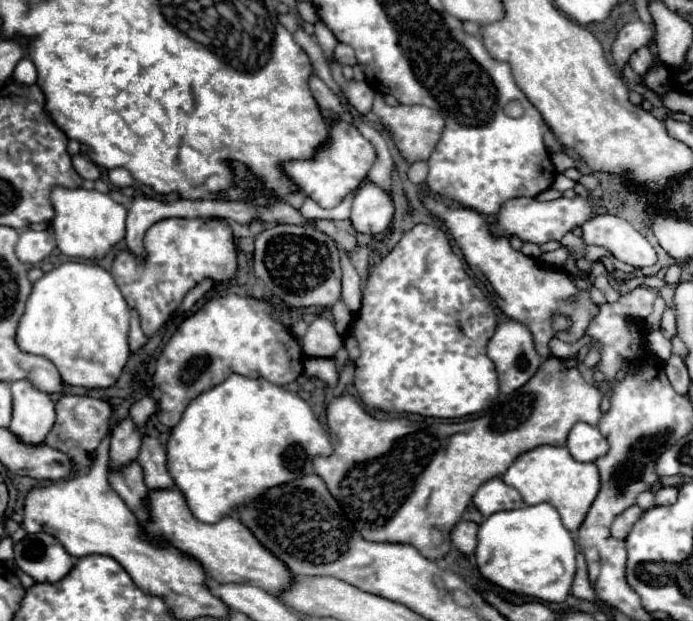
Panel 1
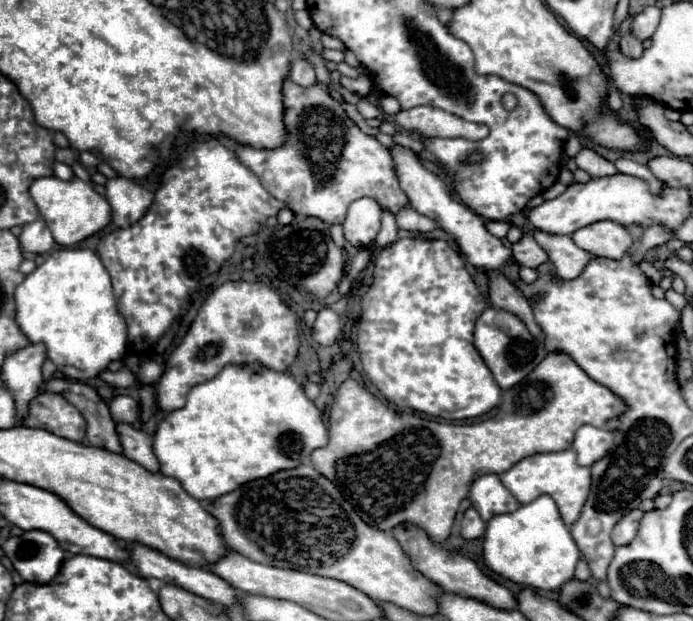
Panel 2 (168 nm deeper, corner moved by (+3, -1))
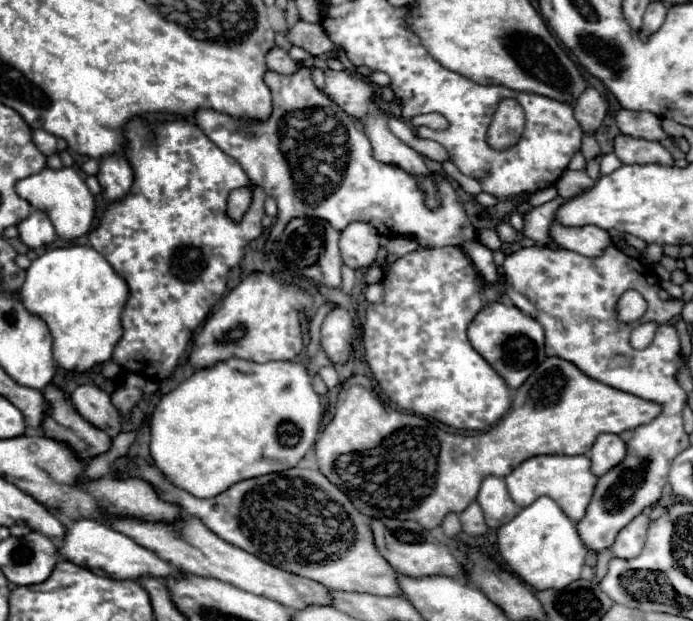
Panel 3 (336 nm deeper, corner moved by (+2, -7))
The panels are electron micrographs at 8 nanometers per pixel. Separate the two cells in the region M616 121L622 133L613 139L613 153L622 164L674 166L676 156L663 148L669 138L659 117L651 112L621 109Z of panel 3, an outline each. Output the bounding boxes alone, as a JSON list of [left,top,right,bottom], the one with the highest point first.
[[616,109,669,142],[613,133,676,166]]

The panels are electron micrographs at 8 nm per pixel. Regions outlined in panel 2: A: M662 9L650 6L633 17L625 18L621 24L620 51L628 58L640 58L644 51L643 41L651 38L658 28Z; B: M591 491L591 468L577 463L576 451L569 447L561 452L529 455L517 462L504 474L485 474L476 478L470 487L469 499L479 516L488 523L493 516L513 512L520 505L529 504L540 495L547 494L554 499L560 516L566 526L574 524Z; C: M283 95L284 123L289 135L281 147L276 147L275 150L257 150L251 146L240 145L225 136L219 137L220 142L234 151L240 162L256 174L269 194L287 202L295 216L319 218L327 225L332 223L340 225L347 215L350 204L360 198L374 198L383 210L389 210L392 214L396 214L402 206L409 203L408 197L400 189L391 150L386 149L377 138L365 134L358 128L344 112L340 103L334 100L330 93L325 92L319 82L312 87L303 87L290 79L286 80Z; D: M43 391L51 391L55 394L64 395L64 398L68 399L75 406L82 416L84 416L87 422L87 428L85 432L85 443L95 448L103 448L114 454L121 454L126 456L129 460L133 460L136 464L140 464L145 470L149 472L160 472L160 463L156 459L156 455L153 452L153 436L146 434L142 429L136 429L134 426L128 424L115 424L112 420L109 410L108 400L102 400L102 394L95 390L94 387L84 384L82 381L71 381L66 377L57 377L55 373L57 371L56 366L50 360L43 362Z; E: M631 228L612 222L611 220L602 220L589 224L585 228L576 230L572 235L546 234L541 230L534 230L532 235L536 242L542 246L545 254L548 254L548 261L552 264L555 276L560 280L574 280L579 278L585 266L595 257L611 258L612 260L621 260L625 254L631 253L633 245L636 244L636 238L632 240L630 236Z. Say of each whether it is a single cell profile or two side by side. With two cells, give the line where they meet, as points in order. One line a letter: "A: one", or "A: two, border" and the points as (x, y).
A: two, border (631, 17), (628, 29), (642, 41)
B: two, border (499, 475), (503, 485), (521, 504)
C: one
D: two, border (116, 424), (115, 427), (123, 454)
E: two, border (572, 235), (571, 239), (578, 246), (595, 256)

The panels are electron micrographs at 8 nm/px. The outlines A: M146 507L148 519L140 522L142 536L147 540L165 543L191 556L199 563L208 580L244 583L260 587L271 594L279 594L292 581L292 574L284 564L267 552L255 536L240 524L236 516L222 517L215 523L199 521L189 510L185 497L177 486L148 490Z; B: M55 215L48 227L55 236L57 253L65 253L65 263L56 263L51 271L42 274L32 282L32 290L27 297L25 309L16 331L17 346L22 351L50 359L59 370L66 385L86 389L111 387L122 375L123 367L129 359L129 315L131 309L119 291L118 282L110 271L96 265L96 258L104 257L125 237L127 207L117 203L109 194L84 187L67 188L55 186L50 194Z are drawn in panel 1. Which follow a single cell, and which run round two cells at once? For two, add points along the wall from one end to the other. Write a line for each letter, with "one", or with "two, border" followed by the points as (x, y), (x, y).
A: one
B: two, border (65, 258), (79, 259), (92, 261)

